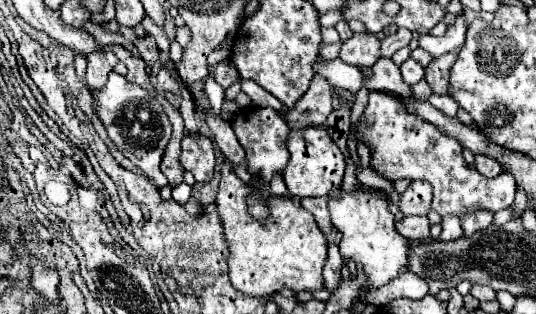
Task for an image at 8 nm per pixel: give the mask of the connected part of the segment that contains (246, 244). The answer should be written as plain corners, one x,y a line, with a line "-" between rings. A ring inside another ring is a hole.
224,162
216,208
224,224
224,238
228,242
228,270
232,286
238,292
254,298
270,298
284,288
290,288
294,292
322,290
322,268
328,258
328,240
324,238
320,228
316,228
312,214
296,206
292,198
272,196
272,216
268,222
260,224
258,220
252,220
248,216
248,192
252,192
252,188
236,178
230,162

